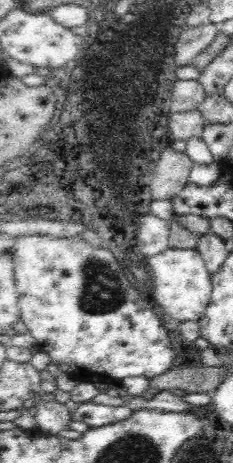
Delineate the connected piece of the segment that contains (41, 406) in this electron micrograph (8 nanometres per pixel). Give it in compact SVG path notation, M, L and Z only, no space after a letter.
M56 400L39 401L35 404L37 413L35 415L37 427L42 434L59 435L59 431L69 428L71 422L71 410L69 404L64 405Z

